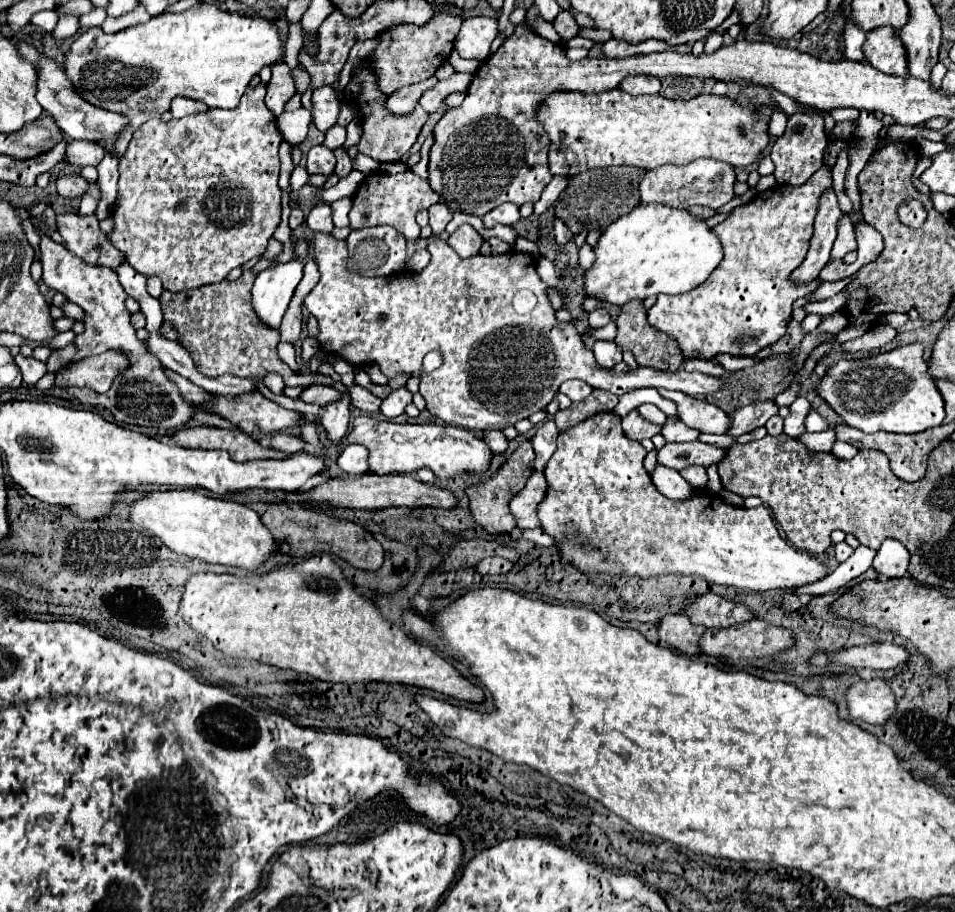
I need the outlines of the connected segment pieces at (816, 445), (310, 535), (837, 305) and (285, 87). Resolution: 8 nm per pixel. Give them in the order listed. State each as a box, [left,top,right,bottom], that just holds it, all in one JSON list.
[[798,429,836,451],[260,503,384,571],[804,291,846,315],[266,63,296,117]]

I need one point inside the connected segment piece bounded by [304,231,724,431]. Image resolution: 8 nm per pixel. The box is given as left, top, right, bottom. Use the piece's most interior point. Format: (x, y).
(504, 355)

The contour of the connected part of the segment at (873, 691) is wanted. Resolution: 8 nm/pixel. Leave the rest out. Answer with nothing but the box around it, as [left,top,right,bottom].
[846,679,896,725]

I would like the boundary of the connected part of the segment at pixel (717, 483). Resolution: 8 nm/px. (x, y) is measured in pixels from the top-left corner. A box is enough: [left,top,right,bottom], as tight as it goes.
[706,464,722,494]

